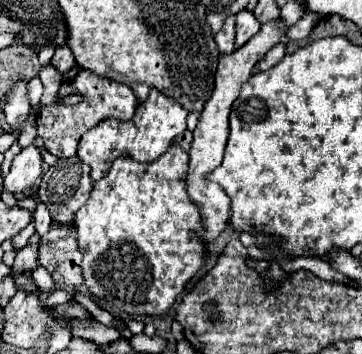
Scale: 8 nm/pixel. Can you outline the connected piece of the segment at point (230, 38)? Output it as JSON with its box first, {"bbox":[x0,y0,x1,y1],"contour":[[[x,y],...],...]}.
{"bbox":[214,16,236,54],"contour":[[[228,16],[228,20],[222,26],[222,30],[214,34],[218,50],[222,54],[230,54],[234,50],[234,34],[236,34],[236,30],[234,30],[234,16]]]}

